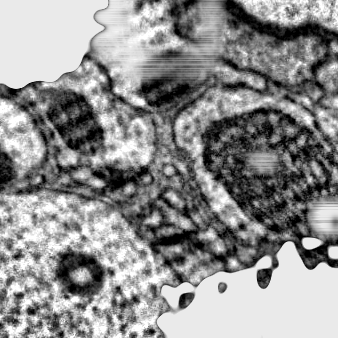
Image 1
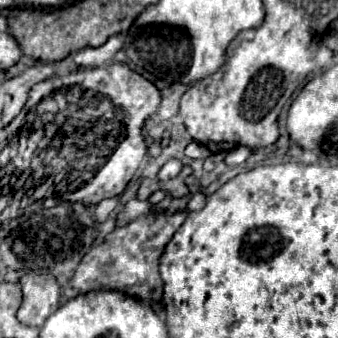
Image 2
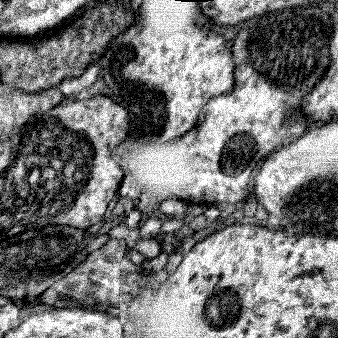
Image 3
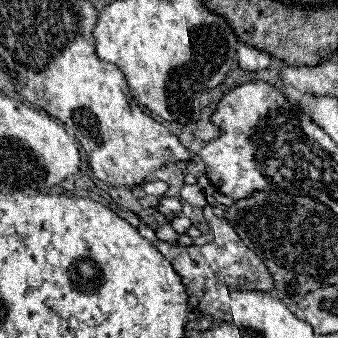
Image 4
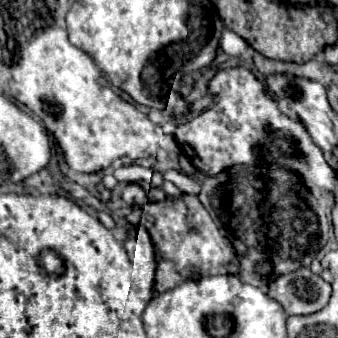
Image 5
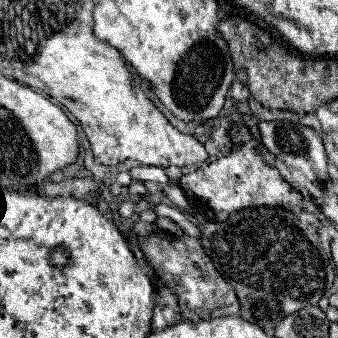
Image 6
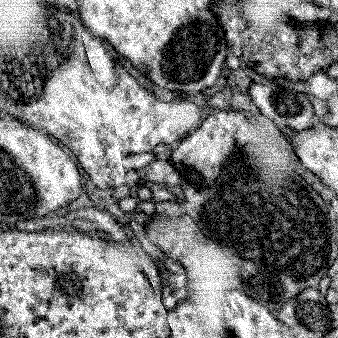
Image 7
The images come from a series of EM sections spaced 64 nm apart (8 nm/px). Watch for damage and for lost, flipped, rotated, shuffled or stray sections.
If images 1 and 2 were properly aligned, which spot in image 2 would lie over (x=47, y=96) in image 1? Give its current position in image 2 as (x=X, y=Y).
(x=290, y=67)

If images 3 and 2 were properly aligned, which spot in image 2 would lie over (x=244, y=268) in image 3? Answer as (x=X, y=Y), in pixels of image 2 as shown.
(x=280, y=205)

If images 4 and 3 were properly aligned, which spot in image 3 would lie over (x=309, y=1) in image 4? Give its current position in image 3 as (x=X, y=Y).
(x=26, y=37)

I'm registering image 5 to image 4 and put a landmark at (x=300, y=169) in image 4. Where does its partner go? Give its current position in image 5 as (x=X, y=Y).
(x=279, y=152)

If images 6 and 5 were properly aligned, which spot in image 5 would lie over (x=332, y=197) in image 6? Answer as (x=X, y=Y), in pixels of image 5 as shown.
(x=330, y=140)

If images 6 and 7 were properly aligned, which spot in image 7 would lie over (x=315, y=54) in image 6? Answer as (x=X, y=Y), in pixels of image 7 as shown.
(x=306, y=20)

